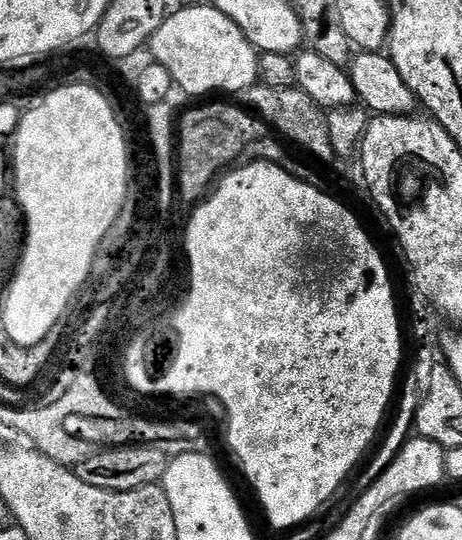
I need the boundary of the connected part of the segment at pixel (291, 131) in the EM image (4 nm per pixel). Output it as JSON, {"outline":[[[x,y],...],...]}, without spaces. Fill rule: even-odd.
{"outline":[[[259,82],[240,93],[240,104],[247,110],[253,110],[257,119],[261,120],[263,125],[270,127],[271,124],[275,128],[273,131],[283,141],[289,142],[291,145],[299,144],[299,146],[294,146],[301,149],[303,153],[311,152],[315,156],[315,158],[313,157],[315,161],[335,159],[332,140],[329,137],[327,113],[316,101],[308,98],[308,94],[304,94],[301,88],[297,86],[281,88],[280,86],[268,86]]]}

